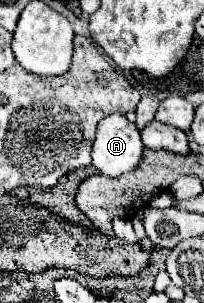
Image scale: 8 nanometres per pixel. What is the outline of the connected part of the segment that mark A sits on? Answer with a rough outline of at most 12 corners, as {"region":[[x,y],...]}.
{"region":[[124,115],[96,127],[92,167],[106,177],[132,171],[142,141]]}

